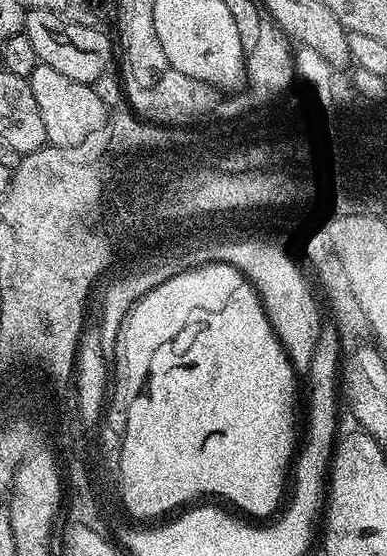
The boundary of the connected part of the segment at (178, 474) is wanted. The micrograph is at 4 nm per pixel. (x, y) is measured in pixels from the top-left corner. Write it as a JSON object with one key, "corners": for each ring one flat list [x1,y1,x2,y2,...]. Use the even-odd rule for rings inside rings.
{"corners":[[248,281,246,285,241,285,241,289,237,289,237,293,233,293,233,301,229,301,229,305,225,305,225,309,221,309,221,313,213,313,213,317,209,317,209,321,205,321,205,325,193,325,193,329,185,329,185,333,181,333,181,337,177,337,177,341,173,341,173,345,165,345,165,349,161,349,161,353,157,353,157,357,153,357,153,381,149,381,149,393,145,393,145,397,141,397,141,401,133,401,131,403,130,410,127,411,126,433,121,442,121,467,125,476,125,494,121,496,121,500,124,508,129,513,133,512,137,517,157,517,160,513,165,513,168,509,173,509,176,505,181,505,184,501,189,501,192,497,199,496,200,493,214,493,217,497,226,497,231,504,238,505,243,512,250,513,253,517,265,517,261,519,272,518,278,512,277,504,281,501,281,492,284,489,286,492,287,489,285,472,288,469,290,472,291,462,295,457,295,449,293,453,293,377,295,378,295,370,289,361,289,355,285,352,276,333,274,333,273,324,269,322,269,316,266,315,265,308,261,306,261,296,254,289,253,284]]}

